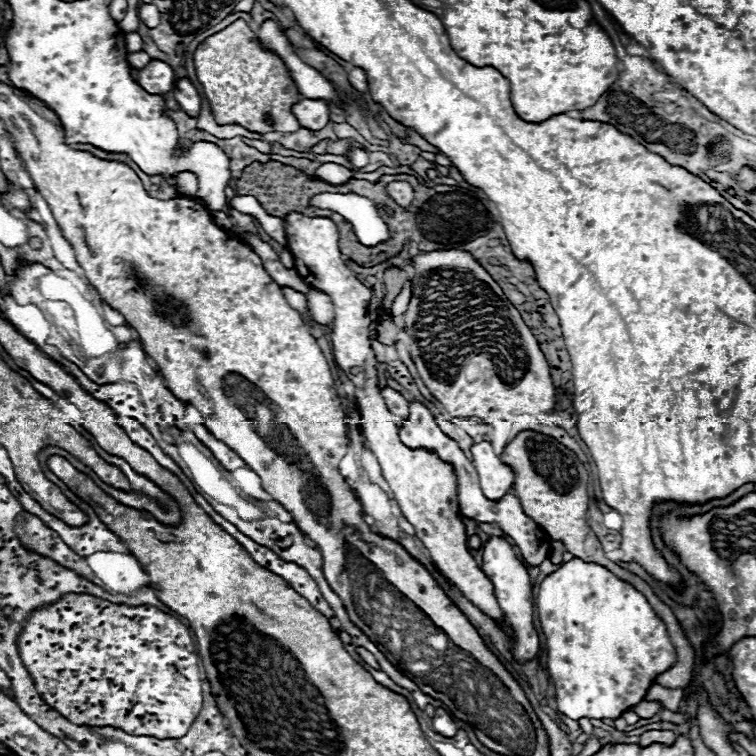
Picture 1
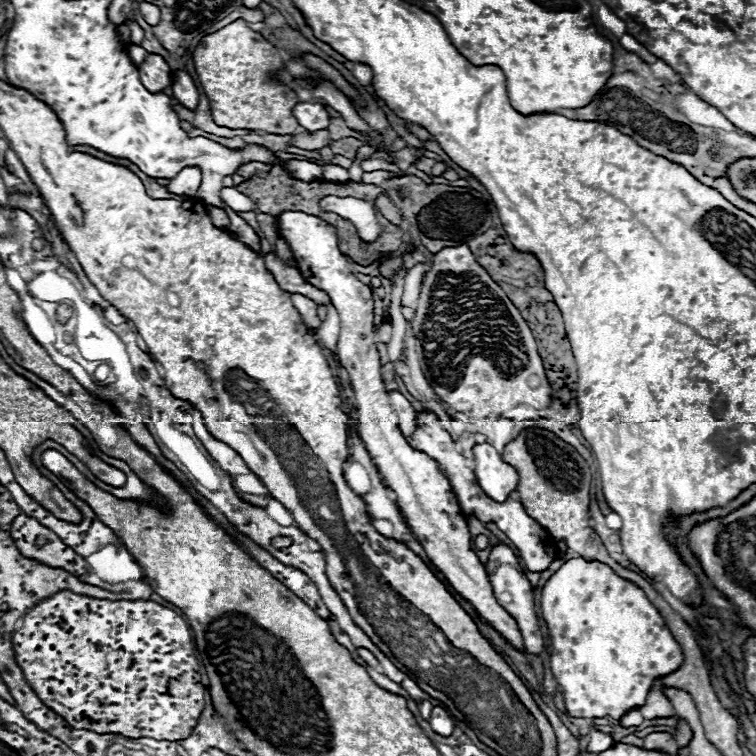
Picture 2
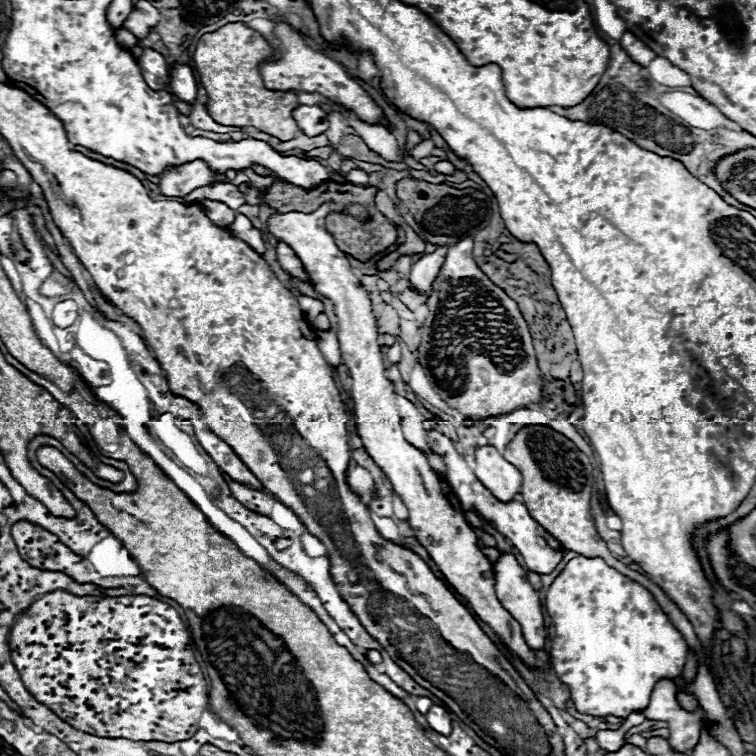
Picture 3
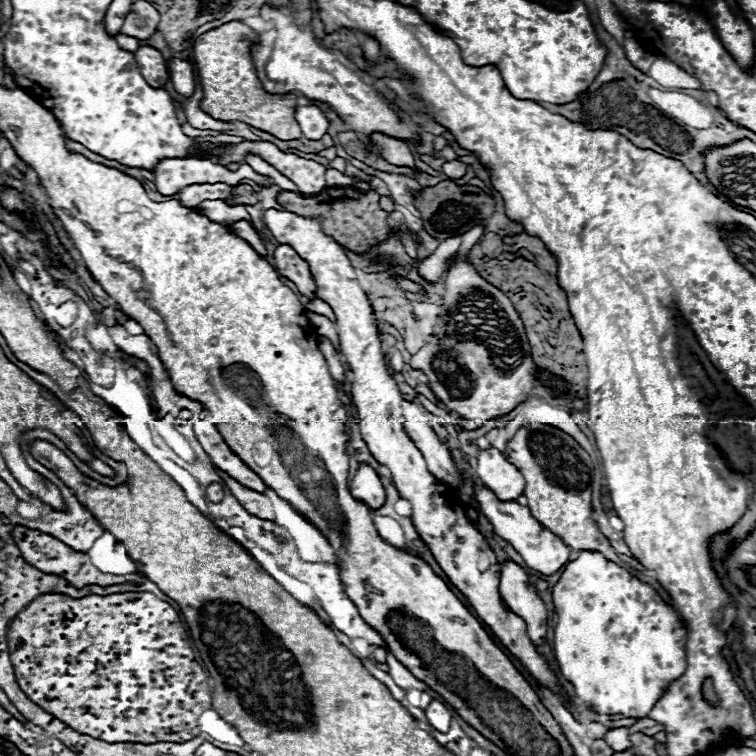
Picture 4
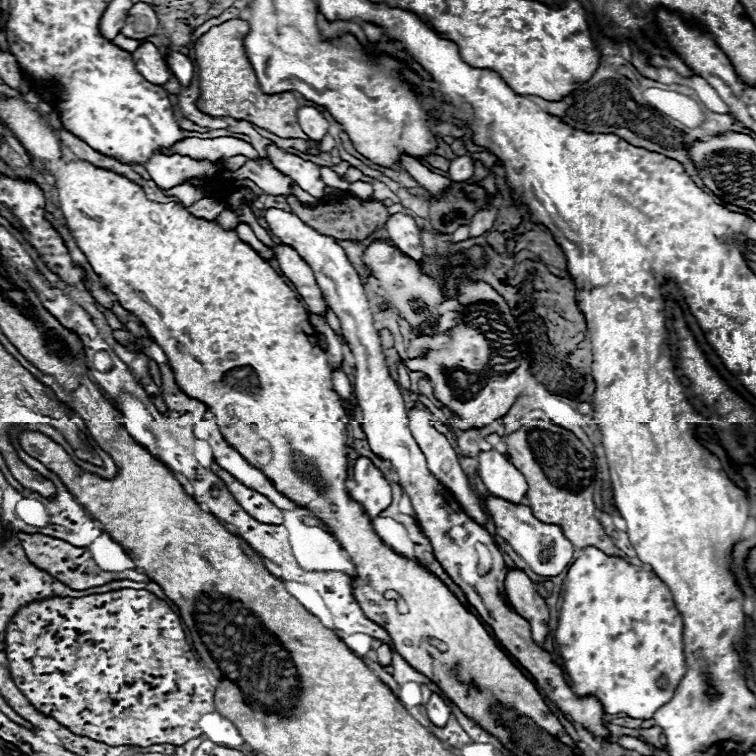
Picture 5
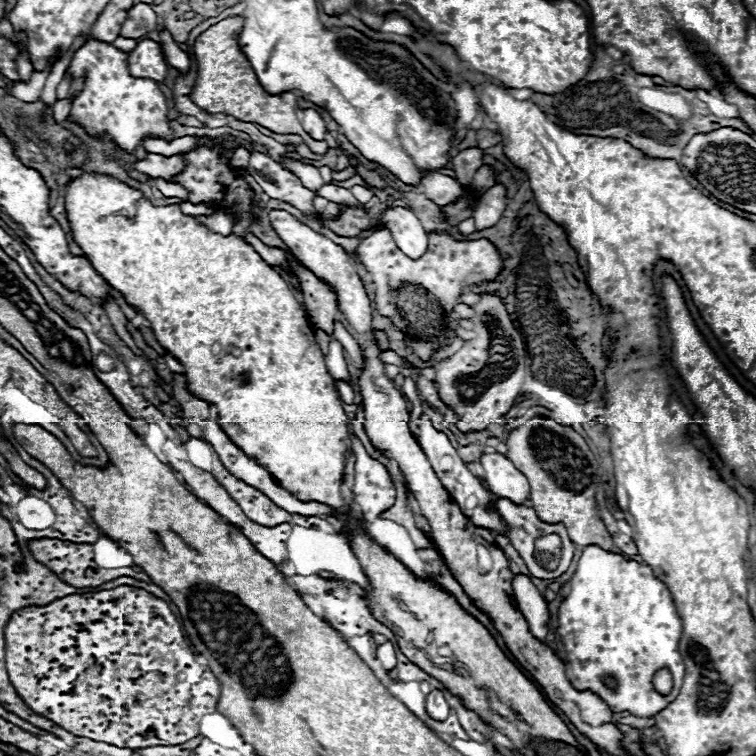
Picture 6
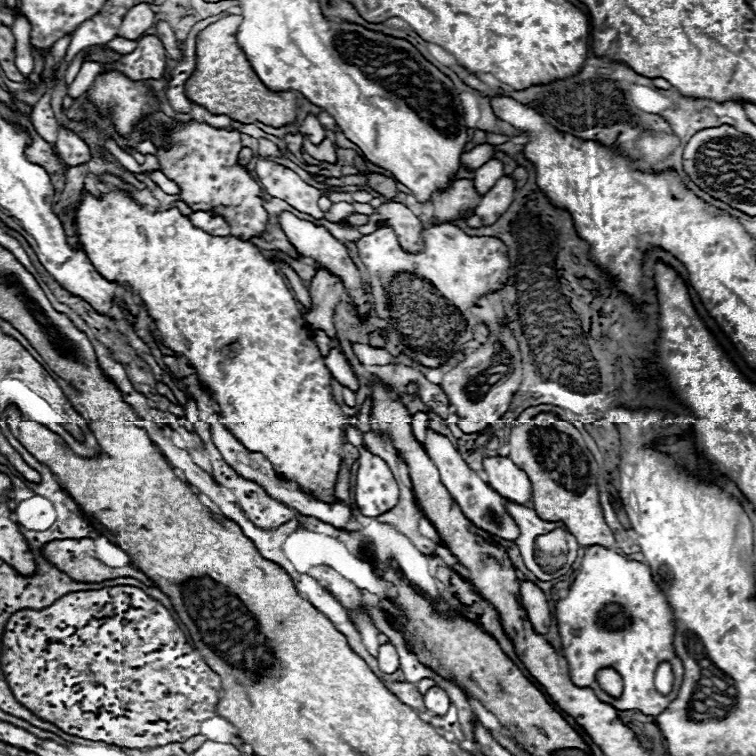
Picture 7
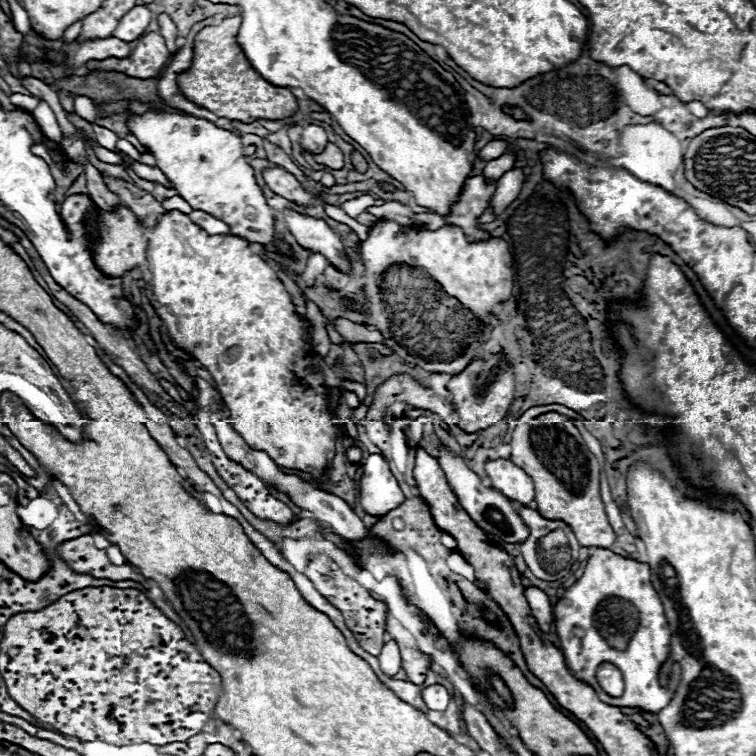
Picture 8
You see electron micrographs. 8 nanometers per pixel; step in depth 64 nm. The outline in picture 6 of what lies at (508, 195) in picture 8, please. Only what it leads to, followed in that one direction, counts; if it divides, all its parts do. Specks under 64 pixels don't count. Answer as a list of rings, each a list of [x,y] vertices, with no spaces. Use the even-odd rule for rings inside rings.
[[[496,184],[478,198],[476,210],[474,210],[476,230],[490,228],[500,220],[502,212],[506,210],[506,192],[508,190],[504,184]]]

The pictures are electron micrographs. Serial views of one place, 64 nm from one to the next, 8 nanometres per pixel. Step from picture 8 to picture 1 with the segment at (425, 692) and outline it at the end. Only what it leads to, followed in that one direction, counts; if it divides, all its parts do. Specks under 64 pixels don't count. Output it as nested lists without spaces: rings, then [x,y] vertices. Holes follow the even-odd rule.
[[[436,708],[436,714],[432,718],[432,730],[450,738],[450,736],[454,736],[458,732],[458,726],[456,726],[456,722],[452,720],[452,716],[446,710]]]

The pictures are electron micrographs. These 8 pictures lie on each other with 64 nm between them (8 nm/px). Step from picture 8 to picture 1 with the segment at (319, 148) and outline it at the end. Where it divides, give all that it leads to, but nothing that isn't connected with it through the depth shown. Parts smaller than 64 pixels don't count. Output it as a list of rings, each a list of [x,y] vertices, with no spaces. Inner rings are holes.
[[[304,98],[292,106],[292,114],[300,122],[300,126],[308,130],[322,130],[330,122],[330,108],[324,100]]]

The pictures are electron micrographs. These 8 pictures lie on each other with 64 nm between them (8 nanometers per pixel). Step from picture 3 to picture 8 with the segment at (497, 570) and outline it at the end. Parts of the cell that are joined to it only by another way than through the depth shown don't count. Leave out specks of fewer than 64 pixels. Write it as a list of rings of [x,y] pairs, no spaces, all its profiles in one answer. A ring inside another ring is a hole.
[[[526,588],[524,590],[524,596],[528,600],[528,606],[532,610],[532,616],[536,618],[538,626],[542,632],[548,632],[550,630],[550,624],[554,620],[554,614],[552,614],[552,604],[550,604],[550,598],[546,596],[546,592],[538,590],[538,588]]]

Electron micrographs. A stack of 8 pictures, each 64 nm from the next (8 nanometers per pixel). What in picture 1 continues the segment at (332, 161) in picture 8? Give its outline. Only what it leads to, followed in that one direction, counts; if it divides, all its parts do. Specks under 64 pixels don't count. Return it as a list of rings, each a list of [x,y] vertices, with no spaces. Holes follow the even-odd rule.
[[[236,20],[230,26],[226,26],[224,30],[208,36],[204,42],[200,42],[200,46],[194,52],[194,64],[196,64],[196,76],[198,82],[204,88],[204,96],[210,102],[212,114],[216,118],[218,124],[240,124],[242,128],[250,130],[250,132],[296,132],[300,130],[298,120],[292,114],[292,104],[296,104],[300,100],[300,92],[294,84],[294,80],[290,78],[282,58],[278,54],[274,54],[272,50],[266,50],[258,36],[250,30],[250,26],[244,20]]]

